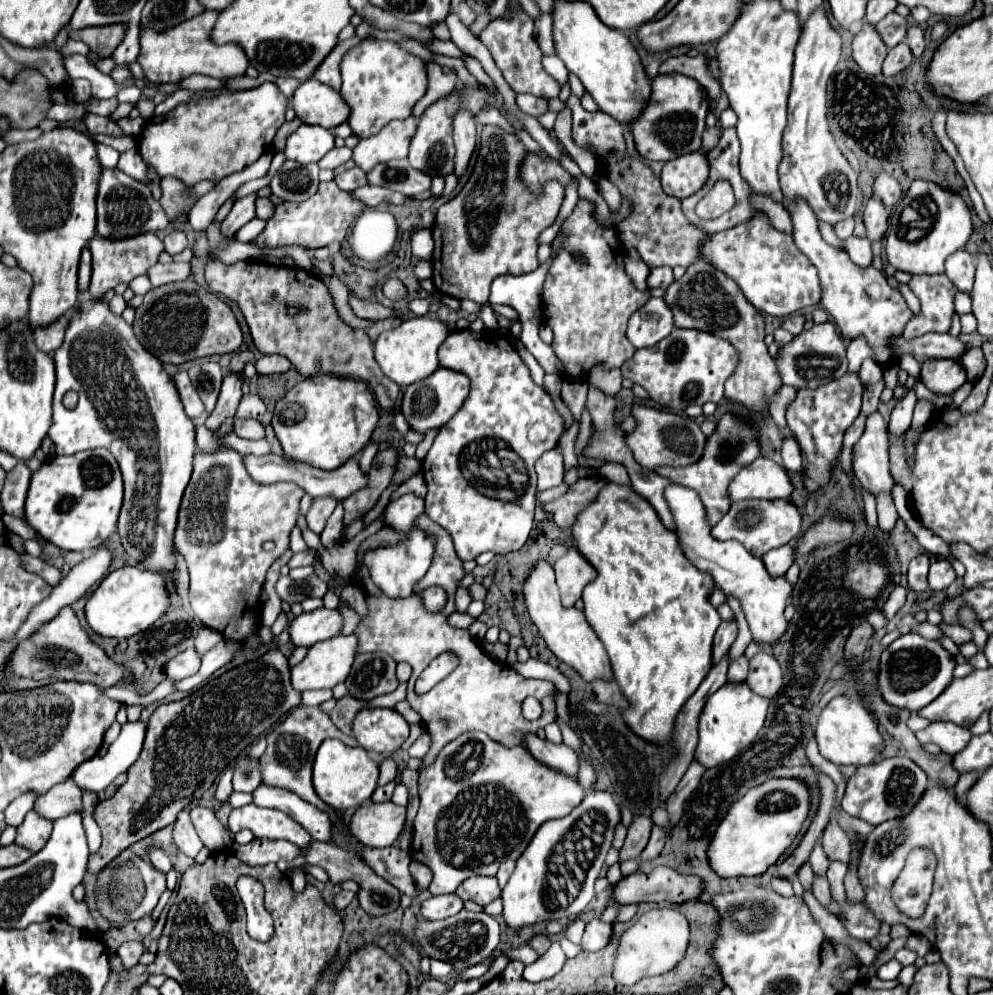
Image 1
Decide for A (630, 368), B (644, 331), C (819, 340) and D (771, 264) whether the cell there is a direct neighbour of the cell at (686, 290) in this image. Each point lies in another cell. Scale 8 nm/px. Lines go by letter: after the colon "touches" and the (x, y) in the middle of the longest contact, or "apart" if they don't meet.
A: touches (718, 337)
B: touches (670, 311)
C: touches (777, 371)
D: touches (734, 283)

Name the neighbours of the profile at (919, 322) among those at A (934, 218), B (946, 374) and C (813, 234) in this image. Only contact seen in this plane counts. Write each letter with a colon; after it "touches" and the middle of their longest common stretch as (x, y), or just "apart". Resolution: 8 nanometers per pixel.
A: touches (927, 274)
B: apart
C: touches (907, 324)

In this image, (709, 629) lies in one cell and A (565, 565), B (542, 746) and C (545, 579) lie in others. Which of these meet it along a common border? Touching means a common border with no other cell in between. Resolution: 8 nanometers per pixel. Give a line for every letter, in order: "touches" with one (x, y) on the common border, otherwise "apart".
A: touches (588, 563)
B: apart
C: touches (600, 641)

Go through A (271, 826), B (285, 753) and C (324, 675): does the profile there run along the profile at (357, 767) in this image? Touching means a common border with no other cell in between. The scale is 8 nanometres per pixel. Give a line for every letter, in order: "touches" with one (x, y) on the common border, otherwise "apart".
A: apart
B: touches (312, 768)
C: apart

